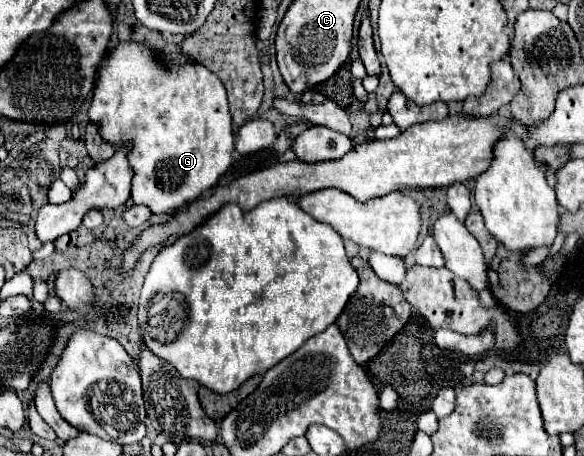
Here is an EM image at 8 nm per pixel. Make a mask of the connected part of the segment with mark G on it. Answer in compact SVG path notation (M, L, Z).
M117 42L97 68L89 122L97 126L99 136L115 150L129 148L129 164L133 168L131 198L135 204L147 206L153 214L175 210L193 202L205 190L213 188L227 172L233 158L233 120L227 106L223 82L197 62L173 64L161 60L159 54L141 42Z

